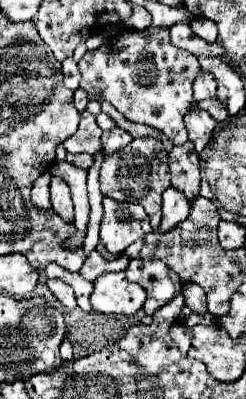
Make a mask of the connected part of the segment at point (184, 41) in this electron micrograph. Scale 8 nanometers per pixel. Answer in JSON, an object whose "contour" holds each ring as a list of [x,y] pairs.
{"contour":[[[188,21],[176,23],[172,27],[170,41],[176,47],[182,47],[182,49],[190,51],[192,55],[198,55],[198,57],[200,55],[206,55],[206,57],[220,57],[220,55],[224,55],[224,47],[220,43],[206,43],[206,41],[198,39],[198,35],[194,35],[194,31],[192,31]]]}

